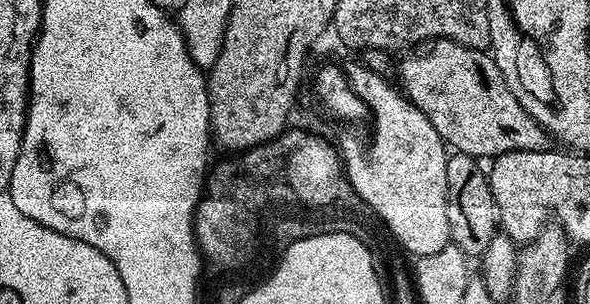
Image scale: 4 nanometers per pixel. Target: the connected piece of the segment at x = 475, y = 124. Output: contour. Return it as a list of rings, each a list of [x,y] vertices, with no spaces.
[[[446,37],[431,40],[419,53],[410,53],[396,65],[396,77],[402,80],[401,92],[436,127],[436,131],[451,150],[466,153],[475,159],[493,159],[508,151],[540,151],[547,148],[548,134],[541,125],[520,107],[516,95],[508,87],[500,67],[489,52],[473,49]]]

